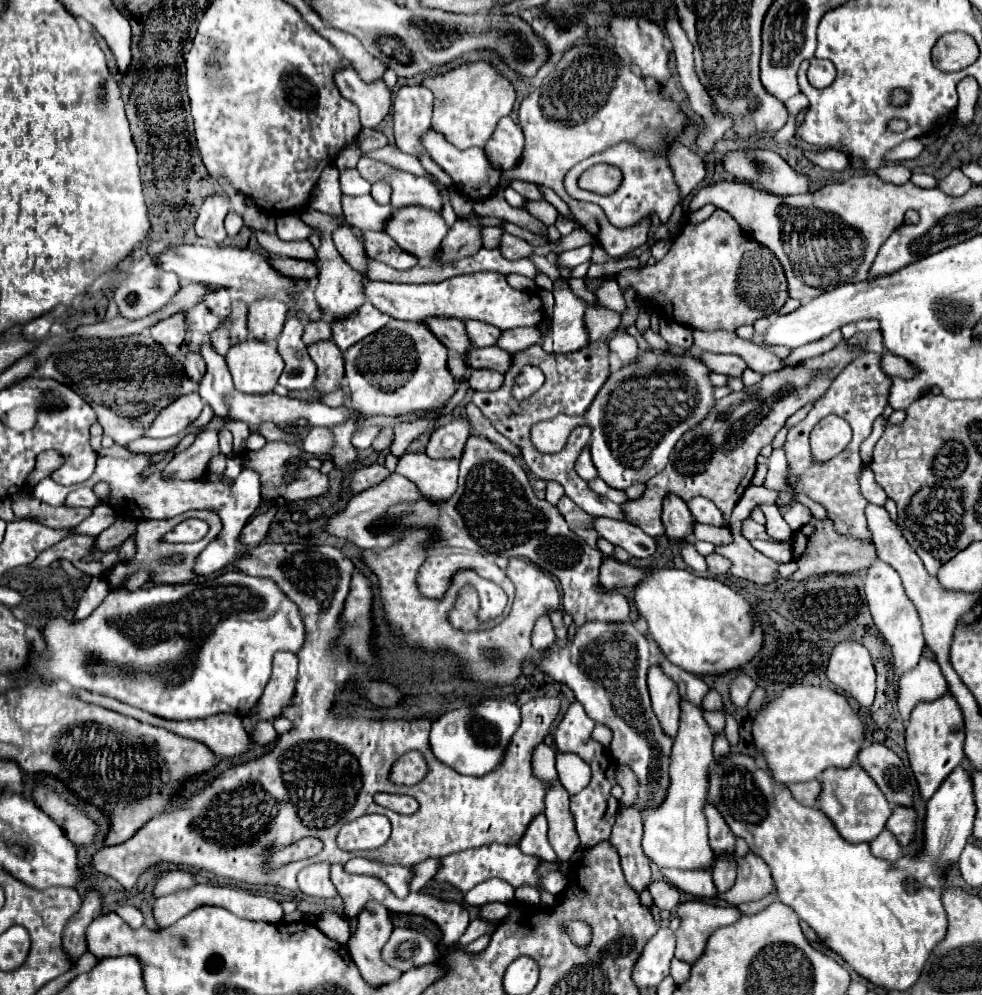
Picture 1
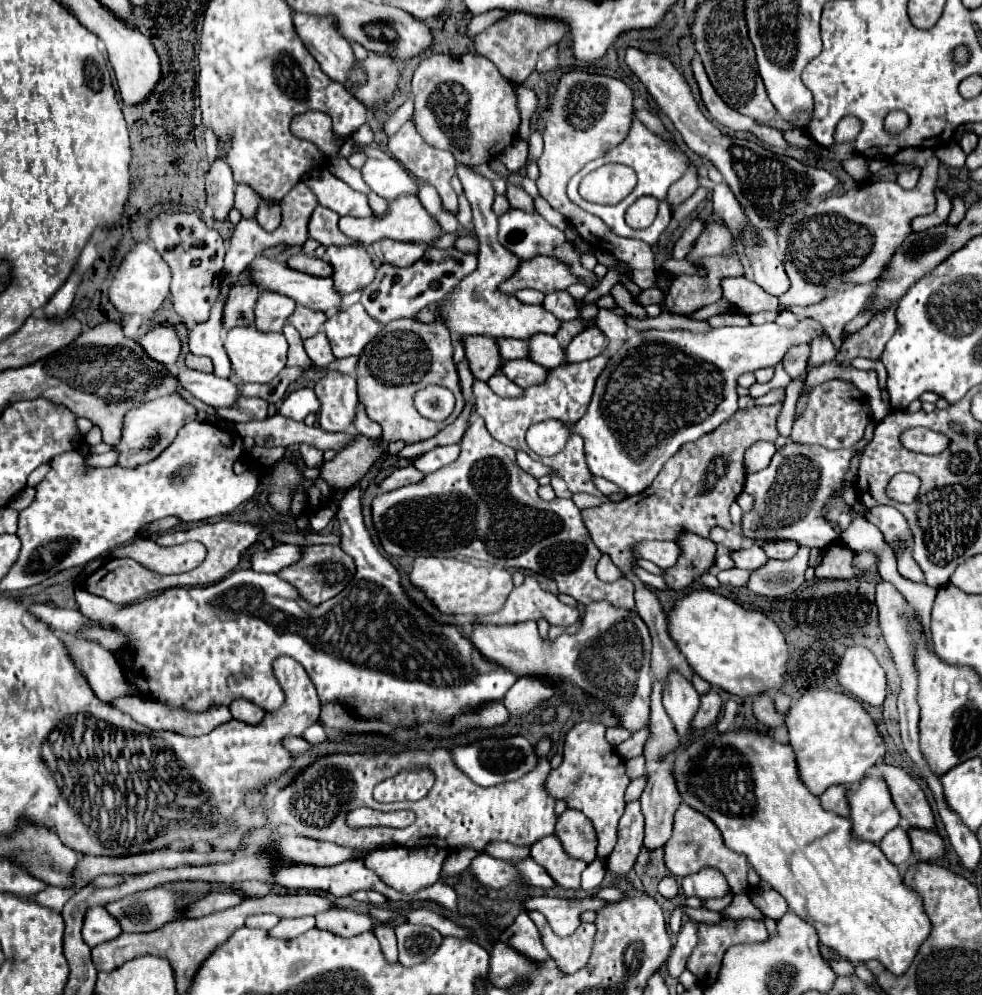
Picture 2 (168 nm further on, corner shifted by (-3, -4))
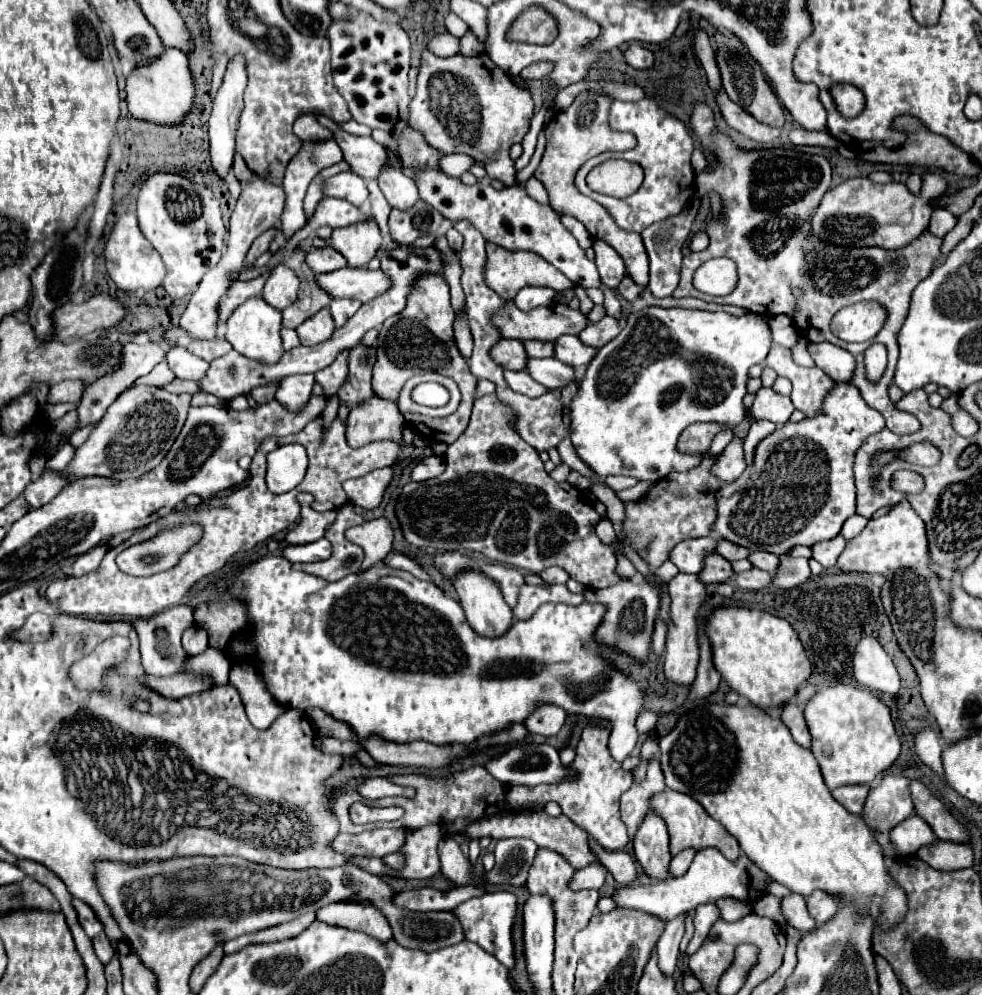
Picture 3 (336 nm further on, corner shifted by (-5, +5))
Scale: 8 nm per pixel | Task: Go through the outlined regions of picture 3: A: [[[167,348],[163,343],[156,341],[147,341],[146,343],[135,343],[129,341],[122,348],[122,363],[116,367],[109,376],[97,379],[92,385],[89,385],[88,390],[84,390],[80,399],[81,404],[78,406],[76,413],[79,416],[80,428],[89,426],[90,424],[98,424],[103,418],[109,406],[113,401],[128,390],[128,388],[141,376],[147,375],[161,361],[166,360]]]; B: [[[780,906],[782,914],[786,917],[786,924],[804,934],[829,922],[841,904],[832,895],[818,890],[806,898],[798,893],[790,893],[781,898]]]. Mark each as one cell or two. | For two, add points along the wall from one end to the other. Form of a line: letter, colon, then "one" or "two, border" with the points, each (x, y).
A: one
B: two, border (806, 898), (806, 911), (816, 925)

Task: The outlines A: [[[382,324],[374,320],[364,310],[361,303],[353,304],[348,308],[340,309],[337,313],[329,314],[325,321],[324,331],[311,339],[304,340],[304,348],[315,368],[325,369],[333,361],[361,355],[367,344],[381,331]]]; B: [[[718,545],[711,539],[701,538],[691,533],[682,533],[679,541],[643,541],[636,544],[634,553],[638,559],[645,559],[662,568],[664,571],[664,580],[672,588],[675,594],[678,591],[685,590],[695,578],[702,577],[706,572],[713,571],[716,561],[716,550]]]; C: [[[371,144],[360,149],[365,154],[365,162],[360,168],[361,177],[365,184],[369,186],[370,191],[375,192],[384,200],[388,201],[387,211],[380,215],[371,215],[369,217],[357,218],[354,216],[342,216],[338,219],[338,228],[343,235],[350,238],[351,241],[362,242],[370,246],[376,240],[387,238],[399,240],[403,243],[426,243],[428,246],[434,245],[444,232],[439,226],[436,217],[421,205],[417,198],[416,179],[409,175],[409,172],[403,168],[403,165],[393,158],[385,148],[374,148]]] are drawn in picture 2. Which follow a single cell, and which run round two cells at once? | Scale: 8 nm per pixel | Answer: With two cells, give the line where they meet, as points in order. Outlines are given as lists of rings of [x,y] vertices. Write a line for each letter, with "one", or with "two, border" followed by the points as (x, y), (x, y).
A: two, border (324, 331), (332, 355), (336, 359)
B: two, border (678, 541), (680, 554), (676, 563), (663, 570)
C: two, border (415, 195), (409, 193), (399, 194), (388, 201)

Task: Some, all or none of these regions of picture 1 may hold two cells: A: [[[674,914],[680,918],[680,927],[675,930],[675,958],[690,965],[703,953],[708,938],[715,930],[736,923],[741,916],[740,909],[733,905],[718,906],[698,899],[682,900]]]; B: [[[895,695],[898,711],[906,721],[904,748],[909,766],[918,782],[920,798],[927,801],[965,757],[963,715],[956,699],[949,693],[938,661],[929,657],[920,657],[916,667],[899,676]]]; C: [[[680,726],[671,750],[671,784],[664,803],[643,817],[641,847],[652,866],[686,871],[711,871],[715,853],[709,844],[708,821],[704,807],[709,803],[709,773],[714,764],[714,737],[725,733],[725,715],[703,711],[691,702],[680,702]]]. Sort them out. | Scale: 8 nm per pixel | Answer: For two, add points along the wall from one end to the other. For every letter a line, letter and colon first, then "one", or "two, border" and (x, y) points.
A: one
B: two, border (948, 693), (932, 701), (918, 703), (909, 713), (906, 722)
C: two, border (703, 711), (702, 717), (715, 735)

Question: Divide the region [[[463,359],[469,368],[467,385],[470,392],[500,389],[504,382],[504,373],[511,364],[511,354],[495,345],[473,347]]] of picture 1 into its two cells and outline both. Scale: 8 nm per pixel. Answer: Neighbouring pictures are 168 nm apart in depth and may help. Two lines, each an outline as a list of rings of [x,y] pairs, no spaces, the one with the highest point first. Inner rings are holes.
[[[495,345],[473,347],[463,359],[469,369],[489,369],[500,373],[505,373],[511,364],[511,354]]]
[[[469,369],[467,385],[470,392],[498,390],[504,382],[504,373],[489,369]]]

